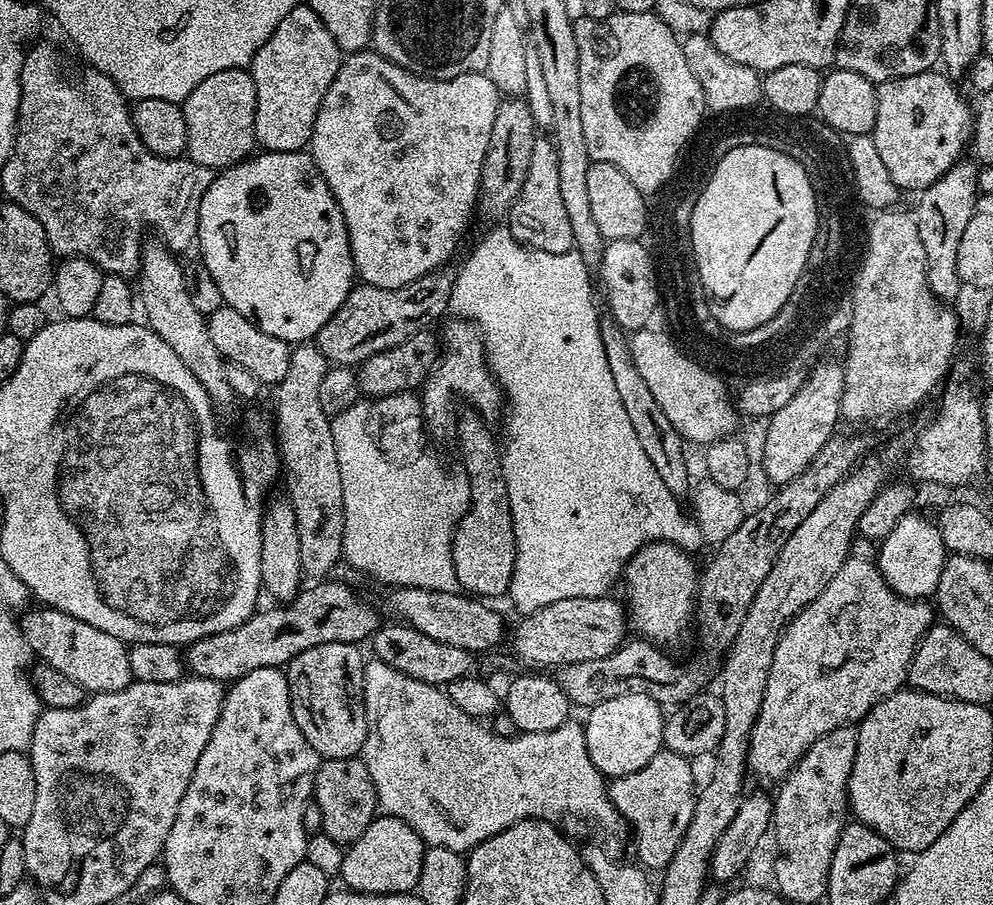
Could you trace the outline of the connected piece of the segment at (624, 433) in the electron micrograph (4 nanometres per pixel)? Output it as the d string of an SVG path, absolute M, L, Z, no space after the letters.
M496 226L476 244L476 249L468 256L468 261L461 266L453 278L456 296L484 296L484 329L480 331L484 337L484 355L488 357L488 367L496 377L503 395L506 397L506 416L508 425L504 432L508 435L508 445L503 445L500 461L502 474L508 491L510 514L514 522L514 538L516 539L516 561L514 574L508 587L507 595L512 596L512 604L520 614L537 612L542 606L550 606L550 602L562 602L562 598L582 598L583 596L603 596L609 591L612 583L621 579L628 559L642 546L652 544L656 540L675 541L676 531L680 528L680 502L678 497L668 489L666 482L658 478L658 470L650 458L646 458L646 450L638 443L634 435L634 426L630 426L630 417L622 406L622 398L618 398L618 390L614 386L614 378L610 375L610 366L606 363L606 350L602 350L602 334L600 333L601 313L596 312L592 305L592 280L588 277L590 266L582 262L582 258L574 250L562 254L546 254L542 250L526 248L519 244L510 234L507 226Z

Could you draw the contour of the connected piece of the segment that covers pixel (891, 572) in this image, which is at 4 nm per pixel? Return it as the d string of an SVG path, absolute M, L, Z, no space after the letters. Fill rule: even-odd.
M909 514L898 518L898 526L894 526L894 530L890 530L890 534L886 534L884 540L879 541L880 560L878 559L878 567L880 573L884 576L884 581L892 587L899 596L904 596L907 600L922 600L925 598L935 597L936 587L938 586L938 578L942 578L942 566L946 559L946 549L940 533L939 523L923 520L917 514Z

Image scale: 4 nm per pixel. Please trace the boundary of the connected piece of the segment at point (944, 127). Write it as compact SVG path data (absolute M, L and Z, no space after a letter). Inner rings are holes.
M933 70L876 85L878 114L870 135L886 170L890 170L890 178L901 190L929 188L961 160L969 147L974 112L951 82L943 71Z

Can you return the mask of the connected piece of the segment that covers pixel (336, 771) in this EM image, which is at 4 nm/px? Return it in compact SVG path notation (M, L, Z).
M354 756L333 760L321 759L320 769L316 772L314 808L320 811L319 831L334 838L334 842L347 846L362 838L362 830L366 830L366 826L370 826L370 822L378 815L374 782L363 759Z

